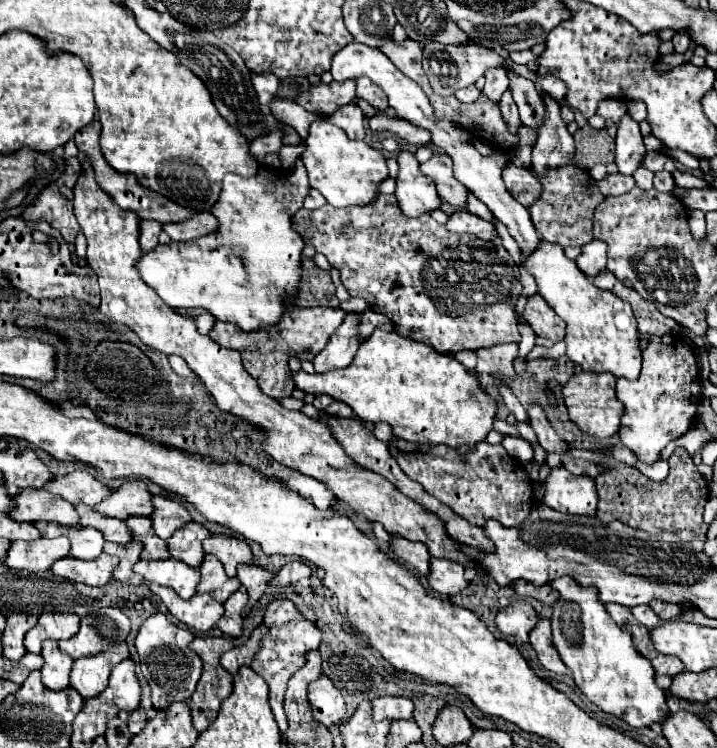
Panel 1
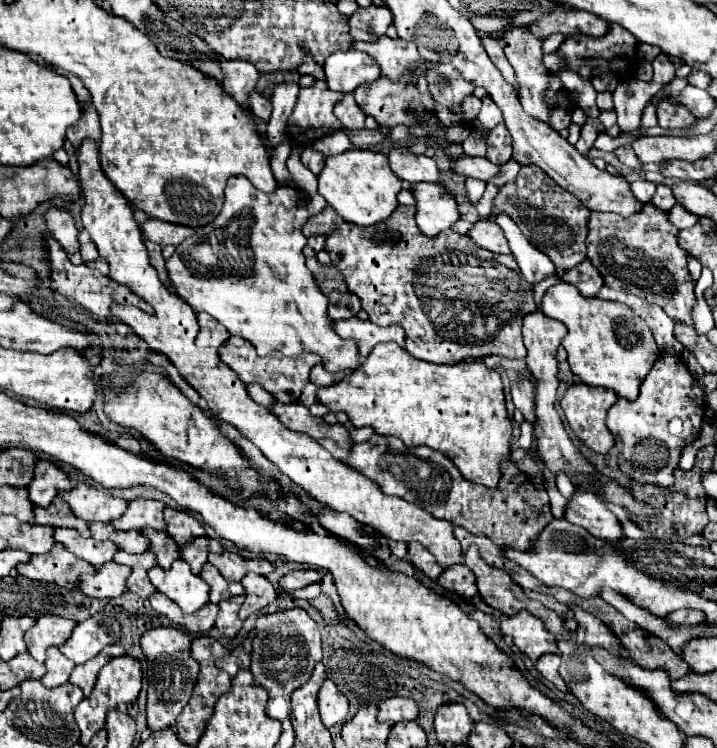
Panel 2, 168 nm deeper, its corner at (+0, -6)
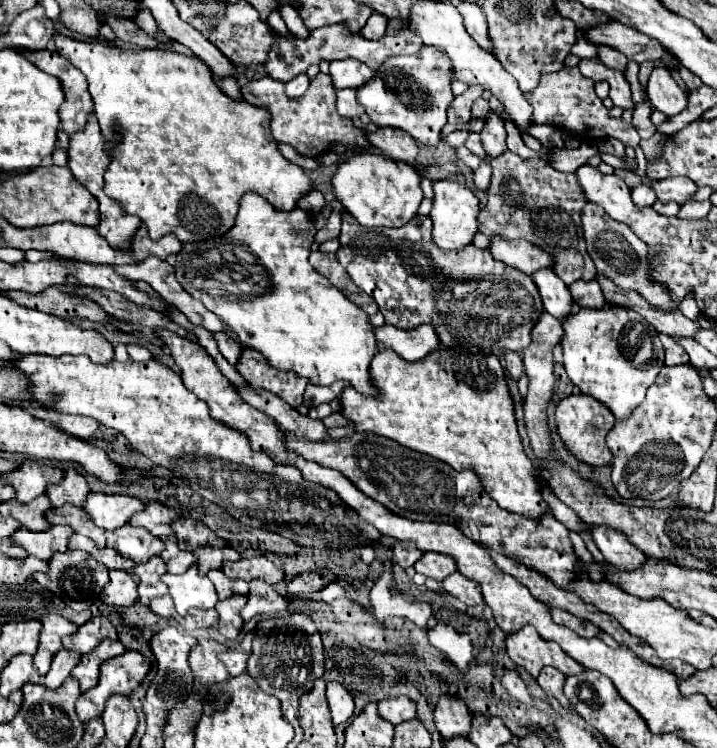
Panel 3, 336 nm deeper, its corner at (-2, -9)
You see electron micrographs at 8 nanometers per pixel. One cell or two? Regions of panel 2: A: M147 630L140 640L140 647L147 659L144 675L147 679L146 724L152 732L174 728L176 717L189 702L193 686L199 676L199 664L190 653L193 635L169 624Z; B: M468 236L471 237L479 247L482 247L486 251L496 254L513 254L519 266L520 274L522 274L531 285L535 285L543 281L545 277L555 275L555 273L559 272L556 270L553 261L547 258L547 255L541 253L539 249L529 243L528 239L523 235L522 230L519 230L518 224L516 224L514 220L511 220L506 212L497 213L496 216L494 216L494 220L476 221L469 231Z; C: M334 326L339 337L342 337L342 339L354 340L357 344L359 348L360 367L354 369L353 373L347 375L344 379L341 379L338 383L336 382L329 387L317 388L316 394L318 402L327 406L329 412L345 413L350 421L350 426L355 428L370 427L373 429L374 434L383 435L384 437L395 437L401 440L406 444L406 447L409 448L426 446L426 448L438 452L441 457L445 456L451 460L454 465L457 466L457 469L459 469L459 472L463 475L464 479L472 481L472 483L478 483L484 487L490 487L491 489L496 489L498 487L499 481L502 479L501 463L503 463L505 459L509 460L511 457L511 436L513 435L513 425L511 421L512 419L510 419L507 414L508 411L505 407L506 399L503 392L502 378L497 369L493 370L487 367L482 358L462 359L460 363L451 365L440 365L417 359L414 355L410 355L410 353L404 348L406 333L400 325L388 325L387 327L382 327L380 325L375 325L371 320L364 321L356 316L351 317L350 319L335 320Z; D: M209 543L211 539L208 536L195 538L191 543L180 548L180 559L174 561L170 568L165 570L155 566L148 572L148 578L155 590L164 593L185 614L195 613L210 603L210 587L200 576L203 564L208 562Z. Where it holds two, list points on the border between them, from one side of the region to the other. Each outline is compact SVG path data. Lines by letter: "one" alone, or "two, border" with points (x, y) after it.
A: one
B: two, border (494, 219), (494, 222), (503, 232), (511, 253)
C: two, border (403, 347), (393, 341), (379, 342), (361, 364)
D: two, border (180, 558), (190, 567), (192, 572), (199, 576)

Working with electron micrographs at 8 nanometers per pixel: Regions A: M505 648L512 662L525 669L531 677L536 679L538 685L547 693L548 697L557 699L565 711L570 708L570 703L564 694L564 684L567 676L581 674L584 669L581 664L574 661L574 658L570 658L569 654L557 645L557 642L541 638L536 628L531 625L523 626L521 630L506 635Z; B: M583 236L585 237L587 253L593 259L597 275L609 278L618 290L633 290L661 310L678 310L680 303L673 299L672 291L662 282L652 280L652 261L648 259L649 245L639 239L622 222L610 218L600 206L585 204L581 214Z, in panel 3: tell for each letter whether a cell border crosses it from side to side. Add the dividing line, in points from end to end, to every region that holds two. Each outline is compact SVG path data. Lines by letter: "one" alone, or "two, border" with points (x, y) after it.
A: two, border (565, 677), (556, 667), (546, 665), (537, 674), (536, 679)
B: one

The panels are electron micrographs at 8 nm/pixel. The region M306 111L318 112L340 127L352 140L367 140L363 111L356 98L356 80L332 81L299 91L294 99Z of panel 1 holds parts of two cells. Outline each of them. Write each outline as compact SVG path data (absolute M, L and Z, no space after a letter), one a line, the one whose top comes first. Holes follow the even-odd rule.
M333 80L332 83L328 84L321 82L318 85L311 86L307 91L299 91L294 100L306 111L331 116L343 105L357 101L356 80L343 82Z
M350 102L347 105L334 111L328 119L333 122L333 125L340 127L352 140L367 140L363 111L357 102Z

